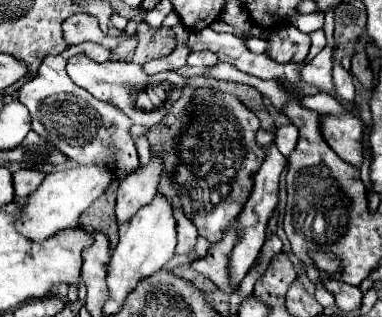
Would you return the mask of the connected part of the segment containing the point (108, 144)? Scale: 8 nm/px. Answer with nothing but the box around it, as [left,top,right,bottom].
[18,41,140,177]

